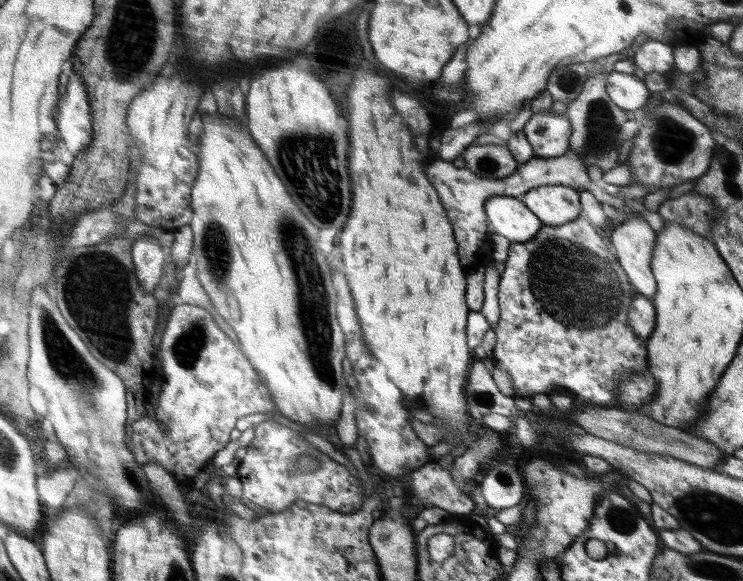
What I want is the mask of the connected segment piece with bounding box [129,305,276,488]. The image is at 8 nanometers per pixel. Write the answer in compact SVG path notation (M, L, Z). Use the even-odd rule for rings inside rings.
M176 305L165 320L165 329L161 334L162 386L158 394L156 408L151 409L150 418L140 418L132 424L130 448L138 463L159 464L176 480L177 484L190 486L200 468L214 458L230 442L230 432L242 416L257 412L276 412L270 394L258 380L258 375L246 357L242 356L236 340L219 322L217 317L206 308L196 305Z

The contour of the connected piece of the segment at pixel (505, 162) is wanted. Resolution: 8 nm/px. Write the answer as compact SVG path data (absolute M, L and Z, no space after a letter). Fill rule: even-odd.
M471 144L462 156L465 158L466 168L481 177L506 178L519 167L506 145Z

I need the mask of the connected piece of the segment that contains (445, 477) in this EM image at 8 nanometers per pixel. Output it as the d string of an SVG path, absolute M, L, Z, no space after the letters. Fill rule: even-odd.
M430 462L411 472L413 495L422 502L428 502L435 508L443 508L450 515L469 515L474 510L474 501L465 495L454 482L451 471L442 468L438 462Z

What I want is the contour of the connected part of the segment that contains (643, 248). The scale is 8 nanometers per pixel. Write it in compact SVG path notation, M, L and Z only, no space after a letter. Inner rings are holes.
M641 213L627 217L611 232L611 244L616 248L616 258L625 270L630 285L649 300L652 300L657 289L656 279L650 266L656 237L657 233L648 225Z

